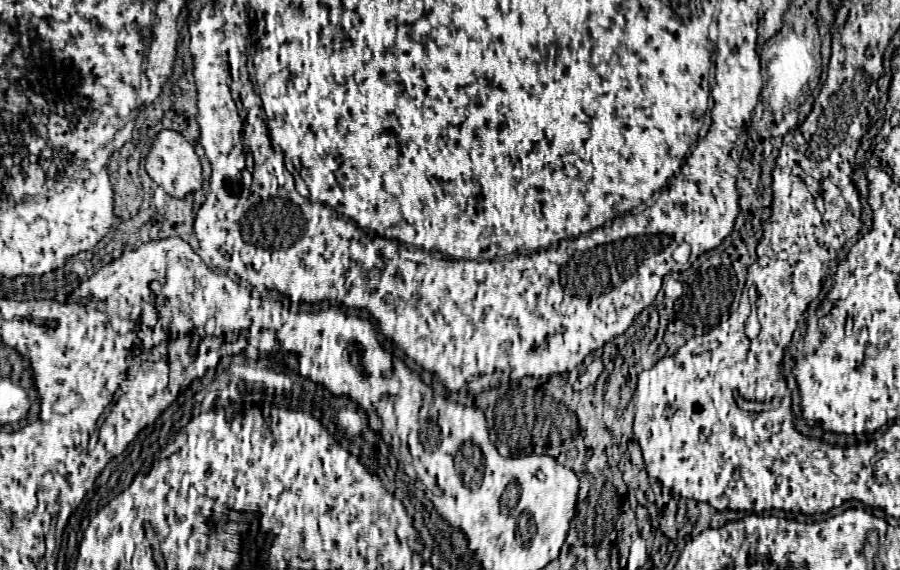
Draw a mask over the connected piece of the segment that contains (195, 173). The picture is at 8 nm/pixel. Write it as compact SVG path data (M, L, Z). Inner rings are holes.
M161 129L155 139L153 139L153 145L145 157L145 169L149 173L149 177L165 189L165 193L173 195L173 197L185 197L189 193L193 193L195 189L201 187L201 163L199 163L199 157L195 155L195 149L193 145L187 143L187 139L173 131L173 129Z

